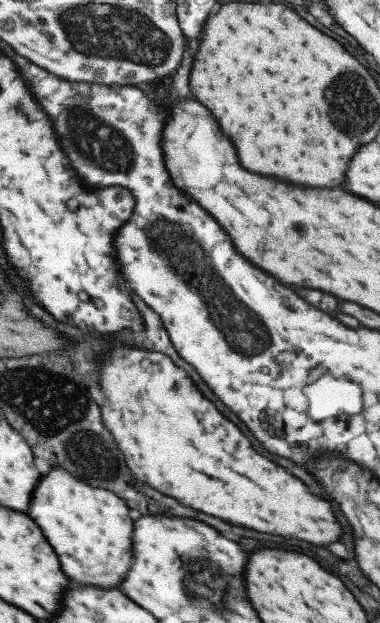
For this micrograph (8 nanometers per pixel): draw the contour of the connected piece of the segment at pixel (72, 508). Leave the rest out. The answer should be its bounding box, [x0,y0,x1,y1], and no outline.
[29,465,135,588]

